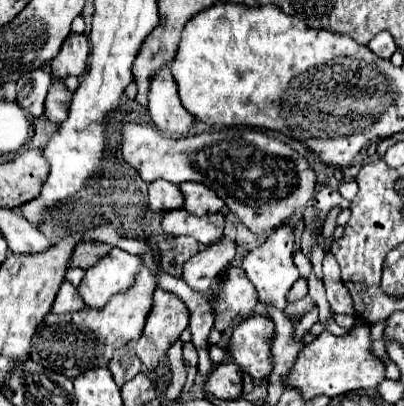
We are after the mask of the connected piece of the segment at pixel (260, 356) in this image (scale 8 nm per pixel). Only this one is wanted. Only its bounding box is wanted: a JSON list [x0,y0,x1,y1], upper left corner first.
[228,313,274,381]

